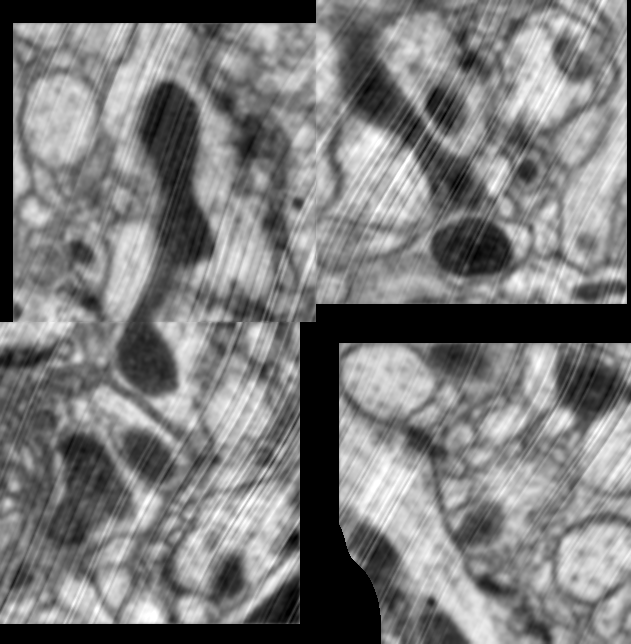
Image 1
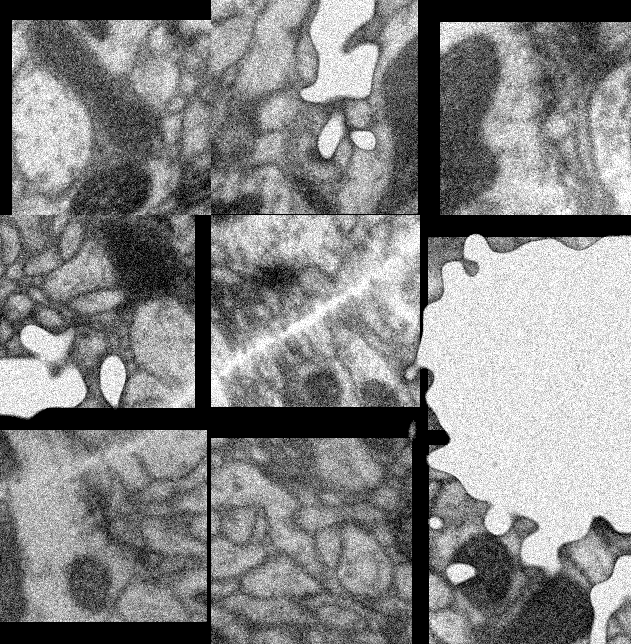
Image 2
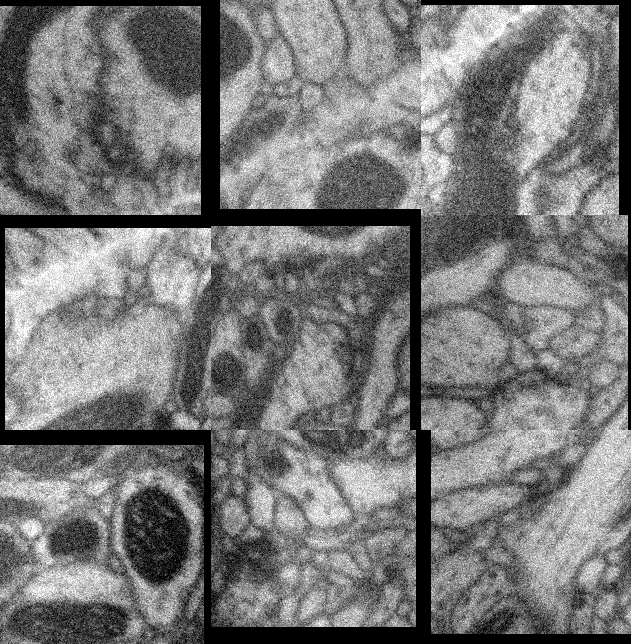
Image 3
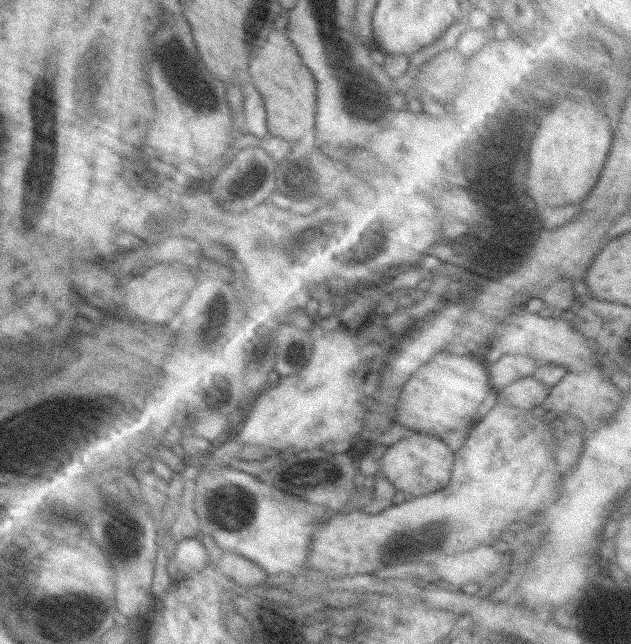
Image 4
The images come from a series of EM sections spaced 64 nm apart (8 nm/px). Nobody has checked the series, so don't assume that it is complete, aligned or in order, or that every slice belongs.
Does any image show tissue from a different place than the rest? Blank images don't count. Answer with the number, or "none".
none

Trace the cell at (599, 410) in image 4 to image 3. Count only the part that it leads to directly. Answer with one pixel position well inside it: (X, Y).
(621, 339)

